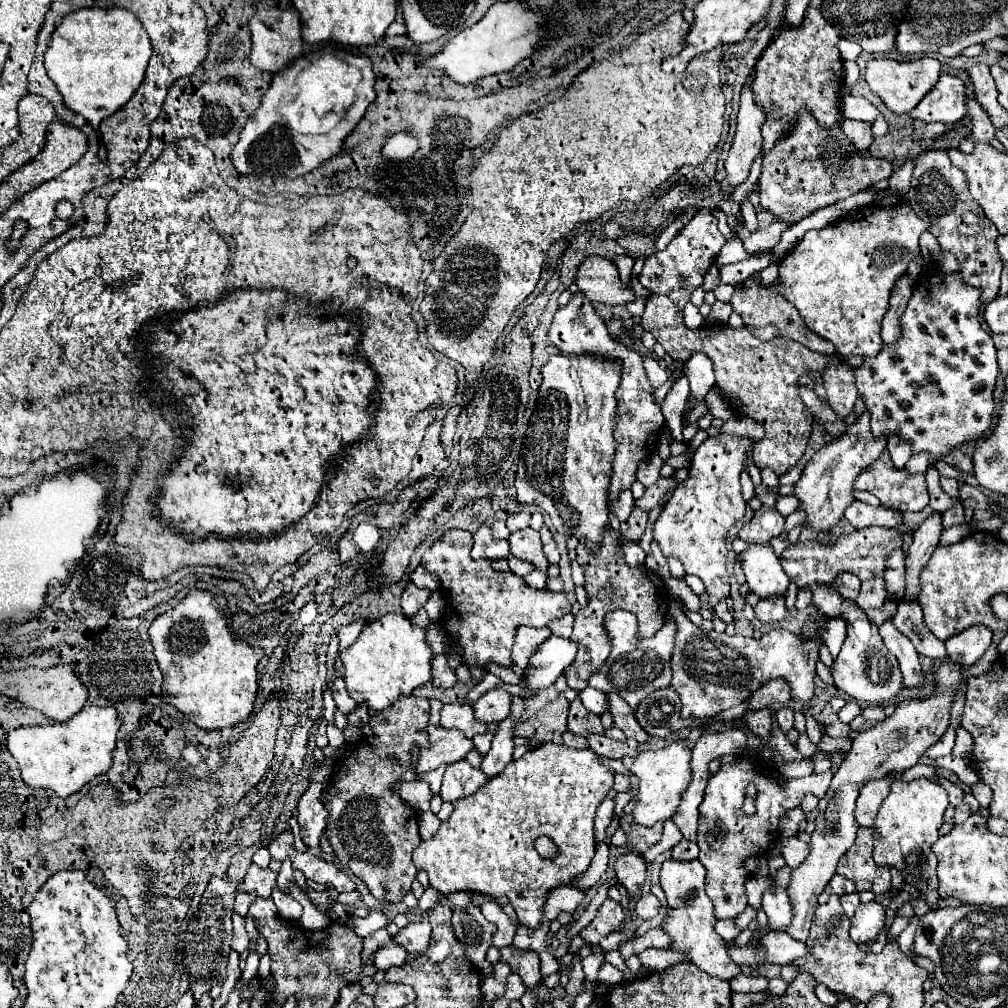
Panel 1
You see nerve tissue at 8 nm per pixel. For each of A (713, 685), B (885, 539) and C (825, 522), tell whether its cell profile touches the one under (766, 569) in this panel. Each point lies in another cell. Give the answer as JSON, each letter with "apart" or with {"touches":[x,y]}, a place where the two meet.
{"A":"apart","B":{"touches":[784,570]},"C":"apart"}

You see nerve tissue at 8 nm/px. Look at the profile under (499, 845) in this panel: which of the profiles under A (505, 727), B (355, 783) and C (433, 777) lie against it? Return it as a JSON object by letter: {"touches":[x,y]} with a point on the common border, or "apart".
{"A":{"touches":[502,769]},"B":{"touches":[411,856]},"C":"apart"}

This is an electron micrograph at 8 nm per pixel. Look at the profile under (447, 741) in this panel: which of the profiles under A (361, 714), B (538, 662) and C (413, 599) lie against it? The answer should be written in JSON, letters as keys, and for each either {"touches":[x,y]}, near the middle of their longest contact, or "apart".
{"A":"apart","B":"apart","C":"apart"}

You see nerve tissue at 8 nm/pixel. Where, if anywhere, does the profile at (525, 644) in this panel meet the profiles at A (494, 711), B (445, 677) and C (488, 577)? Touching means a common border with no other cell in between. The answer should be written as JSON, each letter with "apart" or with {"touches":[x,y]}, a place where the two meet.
{"A":"apart","B":"apart","C":{"touches":[515,638]}}

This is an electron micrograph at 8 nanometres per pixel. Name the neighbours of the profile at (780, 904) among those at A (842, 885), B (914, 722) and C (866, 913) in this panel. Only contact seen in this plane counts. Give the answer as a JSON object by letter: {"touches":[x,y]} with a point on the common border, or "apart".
{"A":"apart","B":{"touches":[790,900]},"C":"apart"}

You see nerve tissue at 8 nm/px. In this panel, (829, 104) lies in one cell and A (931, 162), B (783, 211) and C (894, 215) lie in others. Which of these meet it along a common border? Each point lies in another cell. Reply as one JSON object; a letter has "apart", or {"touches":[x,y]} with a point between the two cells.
{"A":"apart","B":{"touches":[795,122]},"C":"apart"}

